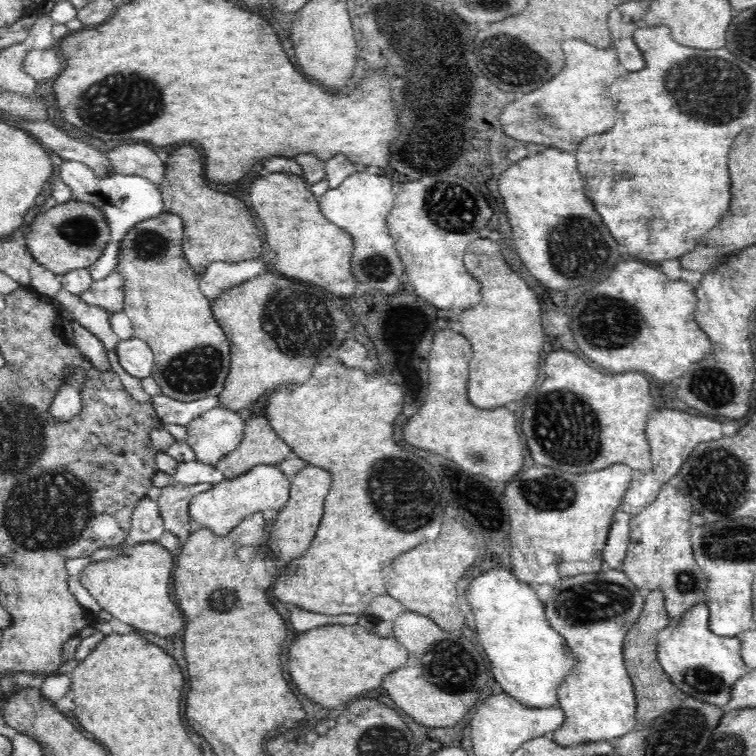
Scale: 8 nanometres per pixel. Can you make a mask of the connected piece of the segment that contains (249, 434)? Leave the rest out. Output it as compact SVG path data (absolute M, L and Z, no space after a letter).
M253 416L245 422L240 446L215 467L226 480L238 478L258 465L275 465L290 457L293 450L275 433L266 416Z

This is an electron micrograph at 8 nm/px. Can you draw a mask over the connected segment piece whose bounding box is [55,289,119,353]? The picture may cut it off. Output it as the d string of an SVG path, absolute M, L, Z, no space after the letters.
M64 289L56 294L55 300L64 304L64 307L68 307L73 313L74 321L80 323L96 336L107 353L110 350L115 350L116 343L119 341L119 335L111 327L108 312L97 306L86 304L78 298L78 295L70 294Z

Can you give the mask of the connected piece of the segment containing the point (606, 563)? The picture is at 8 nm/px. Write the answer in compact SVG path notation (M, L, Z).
M619 508L614 511L611 525L601 550L604 569L618 570L627 553L630 536L631 514L622 512Z

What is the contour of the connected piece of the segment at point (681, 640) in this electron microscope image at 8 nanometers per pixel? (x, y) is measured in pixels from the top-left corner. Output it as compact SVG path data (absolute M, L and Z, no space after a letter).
M705 602L692 605L678 620L670 619L669 625L656 636L658 664L678 690L700 702L712 706L726 706L734 684L748 674L749 669L741 656L738 636L716 636L709 627L709 608Z

